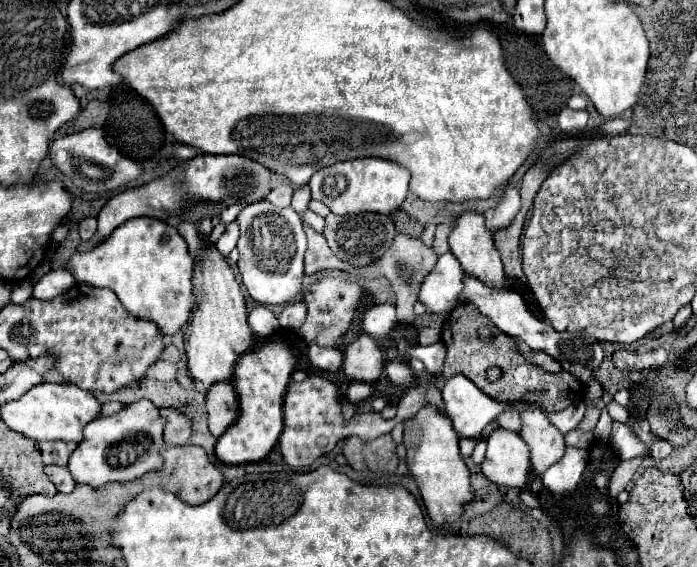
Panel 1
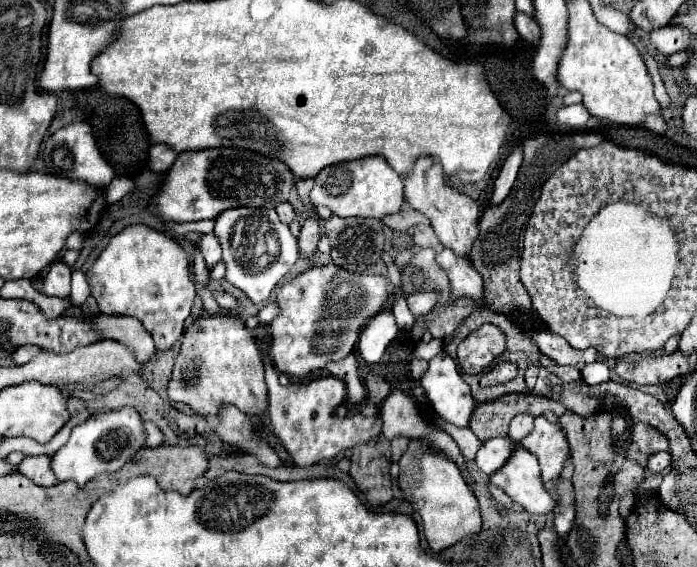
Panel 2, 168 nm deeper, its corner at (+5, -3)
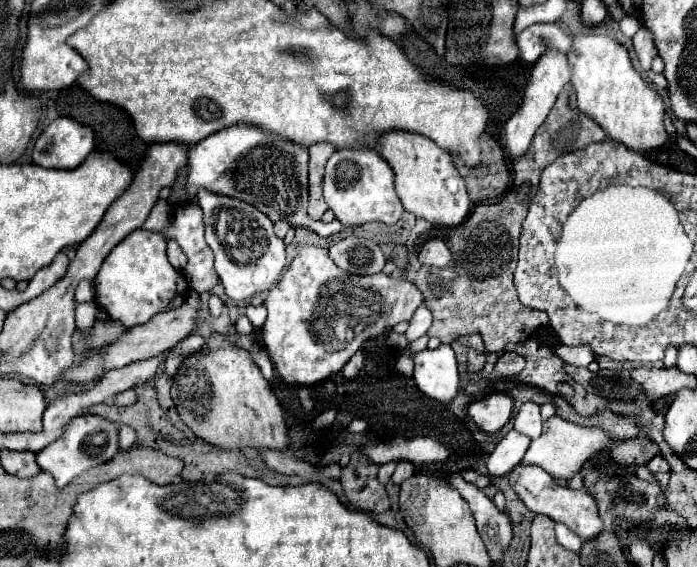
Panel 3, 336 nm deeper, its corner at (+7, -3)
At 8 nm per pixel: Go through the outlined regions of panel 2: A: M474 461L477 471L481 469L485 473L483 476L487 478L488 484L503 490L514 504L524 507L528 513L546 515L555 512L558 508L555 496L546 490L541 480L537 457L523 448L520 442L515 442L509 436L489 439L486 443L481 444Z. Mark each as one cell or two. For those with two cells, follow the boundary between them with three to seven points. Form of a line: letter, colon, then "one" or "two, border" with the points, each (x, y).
A: two, border (516, 442), (510, 455), (486, 477)

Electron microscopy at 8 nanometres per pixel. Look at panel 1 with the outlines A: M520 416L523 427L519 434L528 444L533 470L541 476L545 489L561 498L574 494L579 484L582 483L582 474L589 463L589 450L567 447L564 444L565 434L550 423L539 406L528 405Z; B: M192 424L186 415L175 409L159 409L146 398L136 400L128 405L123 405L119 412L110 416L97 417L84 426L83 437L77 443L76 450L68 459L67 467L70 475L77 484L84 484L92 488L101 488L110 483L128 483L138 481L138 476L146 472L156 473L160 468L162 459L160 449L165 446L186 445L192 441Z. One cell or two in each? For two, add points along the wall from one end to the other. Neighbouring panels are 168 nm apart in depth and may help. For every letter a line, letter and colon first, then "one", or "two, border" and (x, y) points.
A: two, border (567, 447), (563, 455), (541, 476)
B: two, border (159, 409), (159, 416), (164, 422), (162, 438), (166, 445)

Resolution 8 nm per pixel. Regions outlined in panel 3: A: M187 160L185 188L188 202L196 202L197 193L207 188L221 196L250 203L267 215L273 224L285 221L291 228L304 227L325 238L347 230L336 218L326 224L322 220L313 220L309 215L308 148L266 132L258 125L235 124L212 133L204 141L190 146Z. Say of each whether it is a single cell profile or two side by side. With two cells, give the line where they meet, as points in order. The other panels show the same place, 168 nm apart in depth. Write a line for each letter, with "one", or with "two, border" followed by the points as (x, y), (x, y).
A: one

